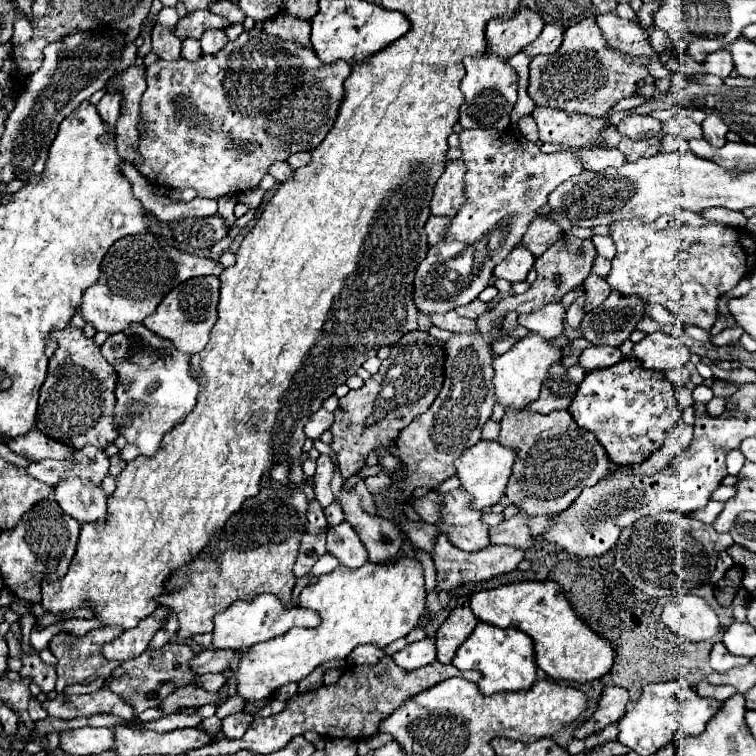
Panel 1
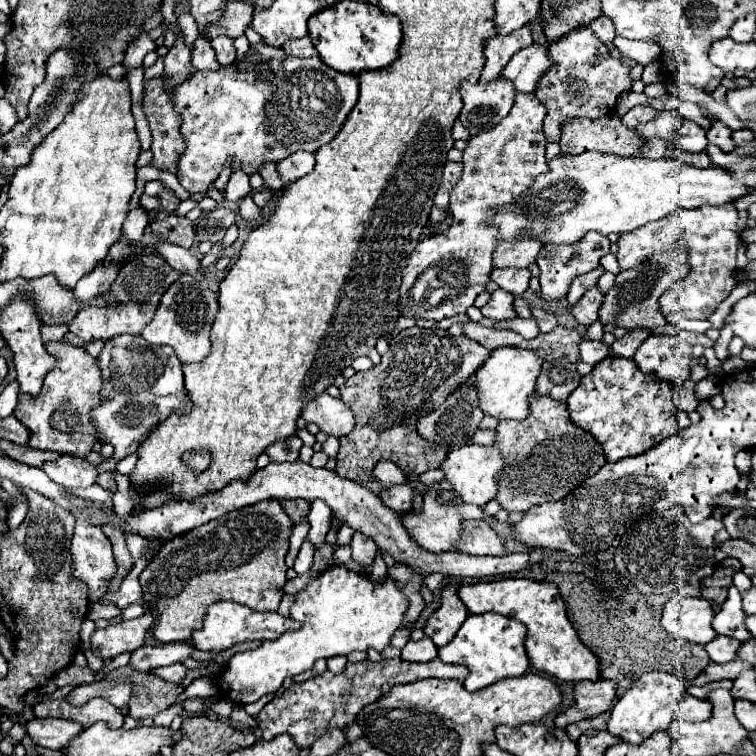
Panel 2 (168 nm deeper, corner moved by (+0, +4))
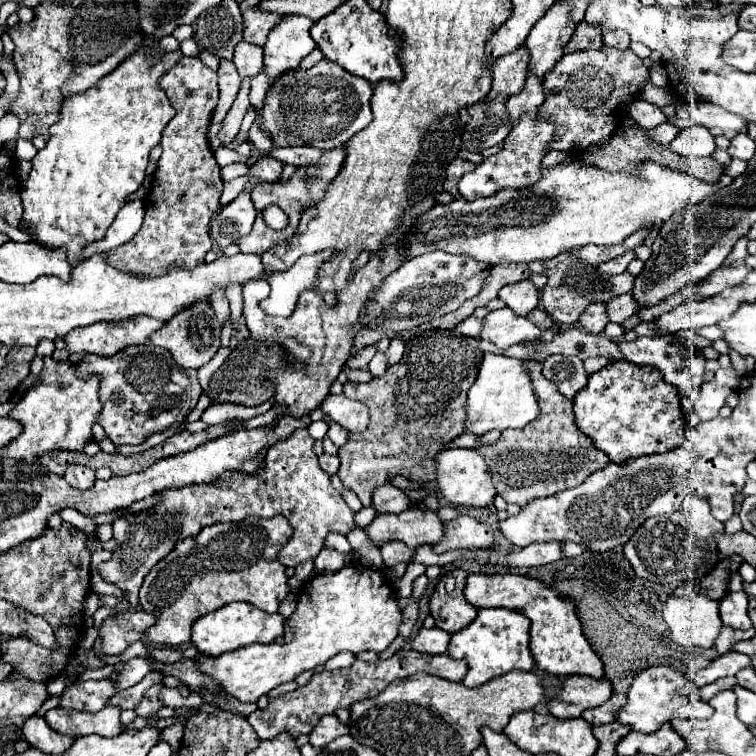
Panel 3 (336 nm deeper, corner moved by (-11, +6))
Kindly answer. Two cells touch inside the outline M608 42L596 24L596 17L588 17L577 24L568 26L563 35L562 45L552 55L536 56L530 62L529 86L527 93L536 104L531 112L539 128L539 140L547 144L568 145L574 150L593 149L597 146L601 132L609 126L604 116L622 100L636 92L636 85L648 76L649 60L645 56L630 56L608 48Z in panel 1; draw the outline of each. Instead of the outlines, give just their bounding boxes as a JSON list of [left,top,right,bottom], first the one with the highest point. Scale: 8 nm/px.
[[527,17,649,118],[531,107,609,150]]

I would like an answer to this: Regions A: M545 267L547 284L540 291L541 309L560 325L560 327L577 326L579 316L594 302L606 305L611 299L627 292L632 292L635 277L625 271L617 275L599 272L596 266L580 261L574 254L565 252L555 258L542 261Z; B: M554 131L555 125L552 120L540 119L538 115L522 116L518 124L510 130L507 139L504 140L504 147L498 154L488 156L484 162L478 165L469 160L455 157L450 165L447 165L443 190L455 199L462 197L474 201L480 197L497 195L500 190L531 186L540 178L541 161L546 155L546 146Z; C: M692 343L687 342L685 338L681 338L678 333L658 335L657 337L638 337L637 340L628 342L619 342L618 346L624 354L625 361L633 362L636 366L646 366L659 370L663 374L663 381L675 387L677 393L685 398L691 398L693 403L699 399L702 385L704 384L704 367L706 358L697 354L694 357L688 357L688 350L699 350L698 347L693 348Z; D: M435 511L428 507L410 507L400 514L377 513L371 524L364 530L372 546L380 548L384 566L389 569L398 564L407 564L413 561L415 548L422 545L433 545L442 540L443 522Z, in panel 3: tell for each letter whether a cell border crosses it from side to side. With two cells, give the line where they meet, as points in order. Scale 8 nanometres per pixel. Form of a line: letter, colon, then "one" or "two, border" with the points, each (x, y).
A: one
B: two, border (476, 165), (458, 180), (457, 188), (460, 196)
C: one
D: two, border (379, 547), (383, 543), (397, 540), (414, 548)

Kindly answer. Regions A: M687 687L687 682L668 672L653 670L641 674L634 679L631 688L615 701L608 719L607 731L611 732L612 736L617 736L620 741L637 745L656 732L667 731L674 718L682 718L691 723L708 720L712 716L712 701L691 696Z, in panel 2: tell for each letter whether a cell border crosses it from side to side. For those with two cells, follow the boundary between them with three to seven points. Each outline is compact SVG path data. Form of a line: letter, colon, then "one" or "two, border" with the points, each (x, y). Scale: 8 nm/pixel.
A: one

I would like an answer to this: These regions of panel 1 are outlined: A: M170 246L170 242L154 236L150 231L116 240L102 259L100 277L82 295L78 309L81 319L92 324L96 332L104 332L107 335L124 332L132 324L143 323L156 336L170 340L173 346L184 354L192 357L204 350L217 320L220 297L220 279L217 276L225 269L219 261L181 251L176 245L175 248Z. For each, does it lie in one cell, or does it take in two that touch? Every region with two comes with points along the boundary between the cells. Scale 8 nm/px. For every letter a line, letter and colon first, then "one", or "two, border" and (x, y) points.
A: two, border (216, 277), (210, 274), (200, 275), (178, 283), (143, 323)

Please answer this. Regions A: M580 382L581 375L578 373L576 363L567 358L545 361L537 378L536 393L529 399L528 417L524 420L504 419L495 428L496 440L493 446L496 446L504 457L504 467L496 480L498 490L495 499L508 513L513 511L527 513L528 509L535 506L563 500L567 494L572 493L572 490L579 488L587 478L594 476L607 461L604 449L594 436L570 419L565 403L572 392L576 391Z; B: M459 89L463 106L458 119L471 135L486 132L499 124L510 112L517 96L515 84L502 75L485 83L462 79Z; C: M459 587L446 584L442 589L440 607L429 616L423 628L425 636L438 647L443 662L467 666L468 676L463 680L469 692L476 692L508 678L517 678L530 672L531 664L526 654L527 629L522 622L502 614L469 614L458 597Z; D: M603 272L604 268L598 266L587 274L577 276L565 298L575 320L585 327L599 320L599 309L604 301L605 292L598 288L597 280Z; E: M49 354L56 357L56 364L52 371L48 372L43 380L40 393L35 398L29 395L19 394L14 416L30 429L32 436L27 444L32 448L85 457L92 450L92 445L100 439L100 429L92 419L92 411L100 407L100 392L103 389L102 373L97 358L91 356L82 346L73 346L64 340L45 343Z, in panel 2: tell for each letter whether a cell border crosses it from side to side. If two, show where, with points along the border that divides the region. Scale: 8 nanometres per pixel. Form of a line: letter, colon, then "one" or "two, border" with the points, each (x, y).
A: two, border (536, 393), (550, 398), (564, 403)
B: one
C: two, border (469, 614), (449, 642), (438, 649)
D: two, border (596, 285), (592, 285), (572, 307)
E: one

